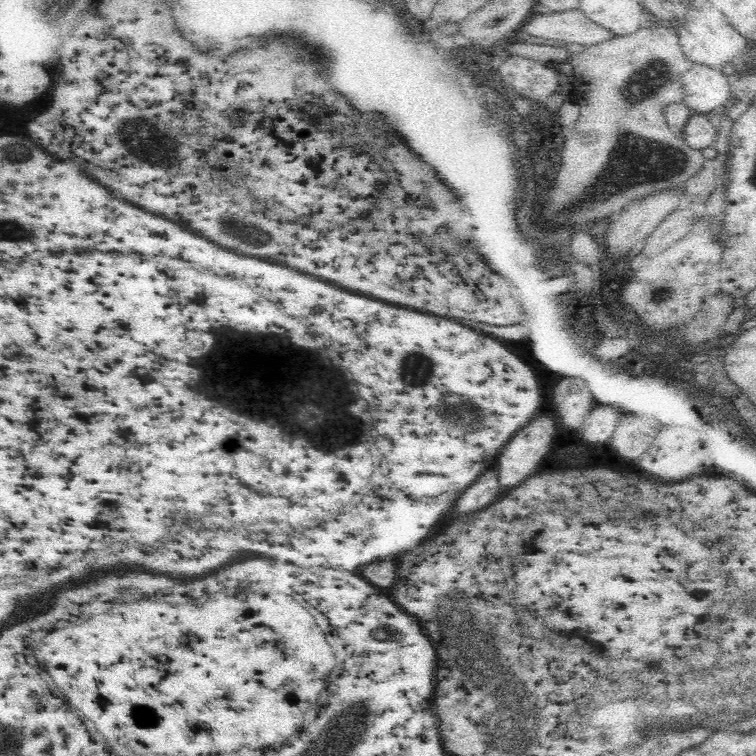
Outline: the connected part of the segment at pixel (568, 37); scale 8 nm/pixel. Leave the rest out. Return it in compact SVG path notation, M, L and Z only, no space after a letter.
M579 8L534 14L520 27L522 32L558 42L595 45L615 37L613 32L592 22Z

